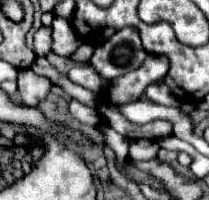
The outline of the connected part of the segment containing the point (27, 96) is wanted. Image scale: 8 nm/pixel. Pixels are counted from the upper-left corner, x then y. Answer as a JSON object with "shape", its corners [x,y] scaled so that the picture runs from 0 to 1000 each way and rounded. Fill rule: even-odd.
{"shape":[[[100,345],[81,415],[91,415],[81,475],[129,525],[187,525],[187,515],[206,515],[225,495],[234,455],[254,445],[244,395],[177,375],[158,345]]]}

